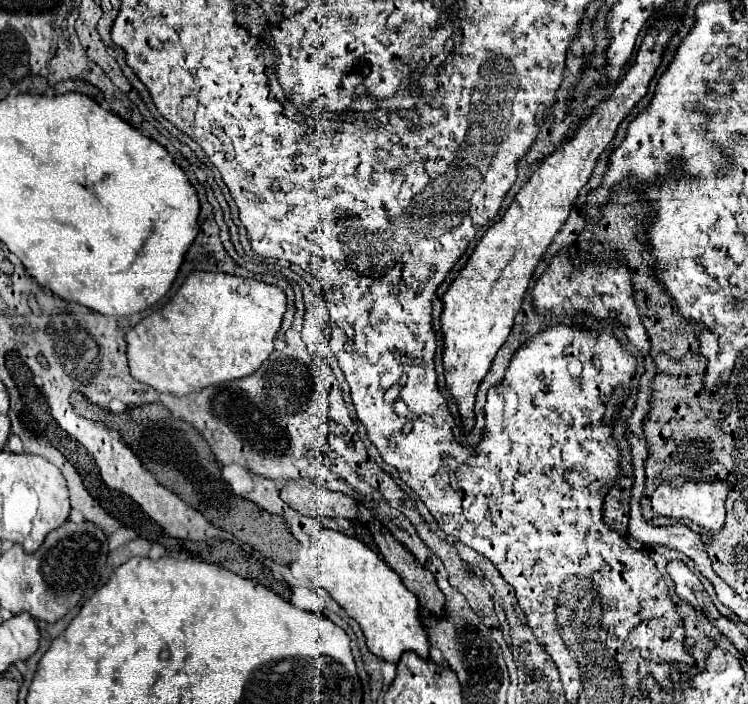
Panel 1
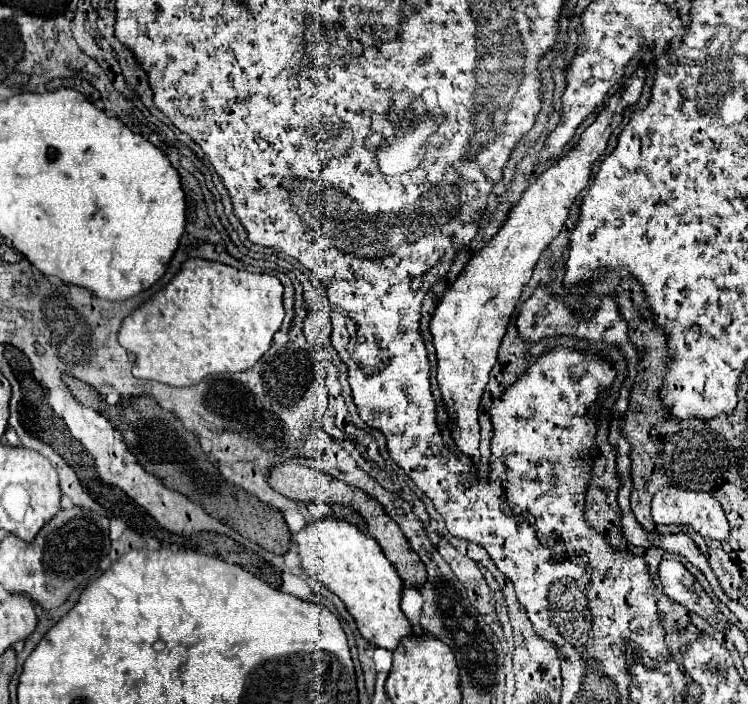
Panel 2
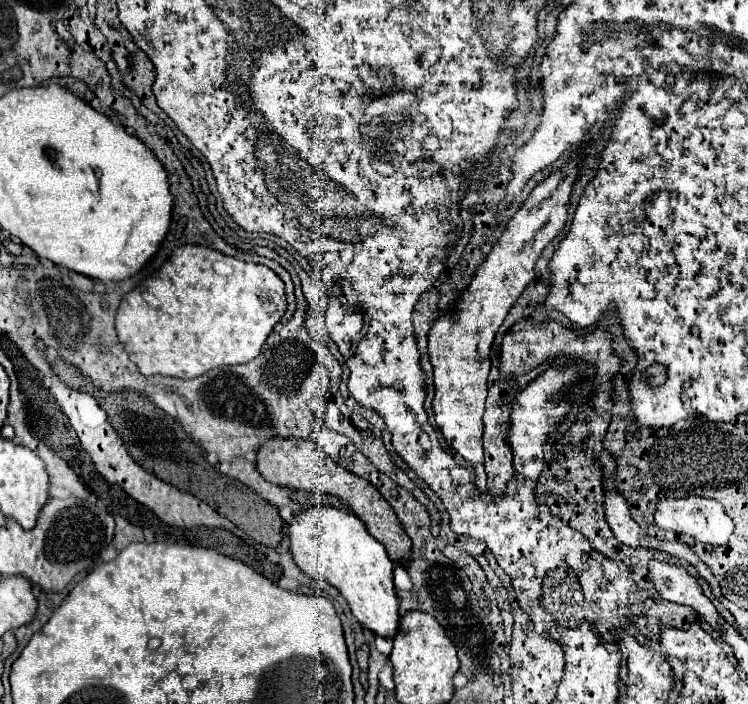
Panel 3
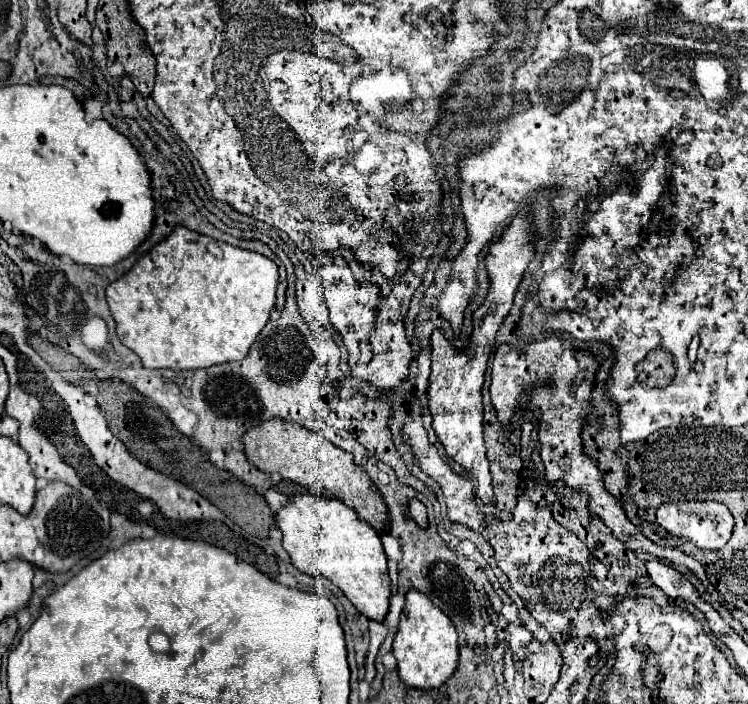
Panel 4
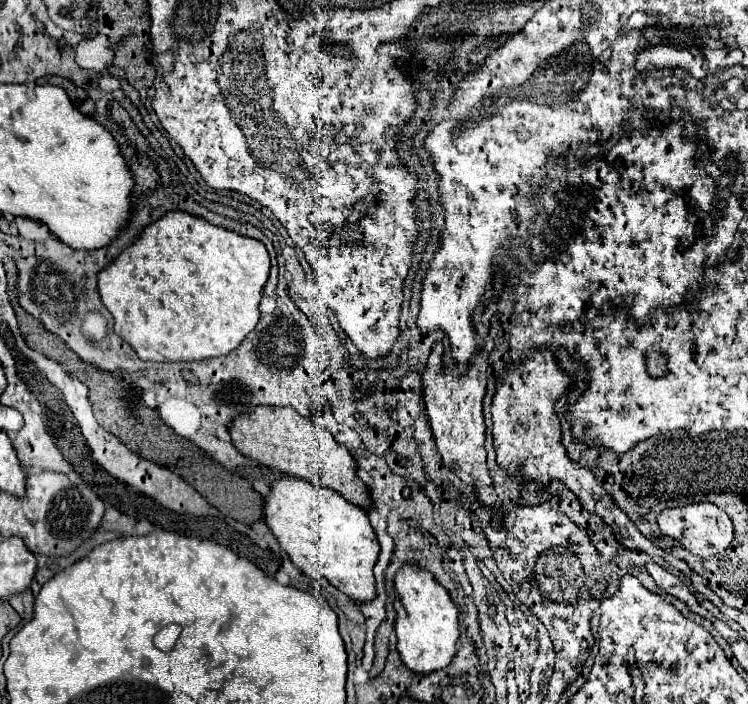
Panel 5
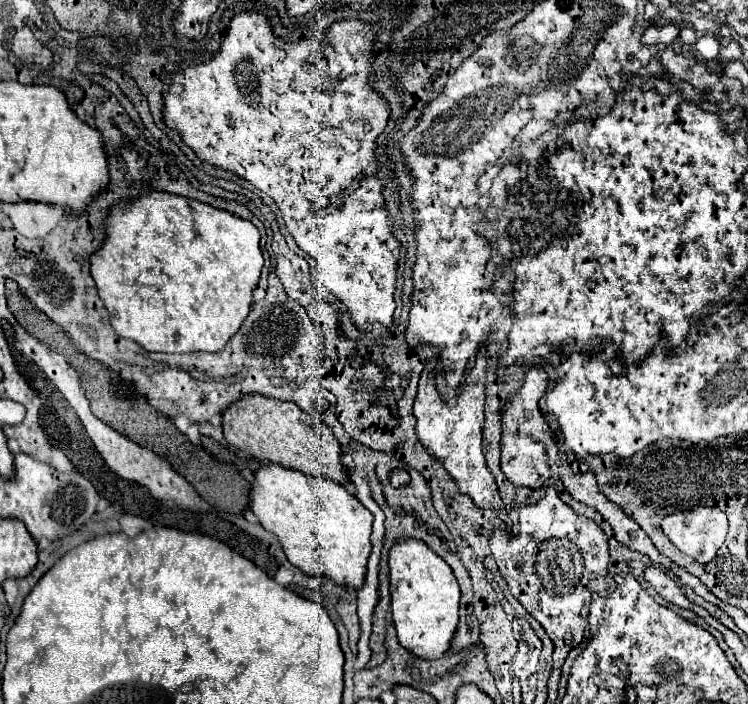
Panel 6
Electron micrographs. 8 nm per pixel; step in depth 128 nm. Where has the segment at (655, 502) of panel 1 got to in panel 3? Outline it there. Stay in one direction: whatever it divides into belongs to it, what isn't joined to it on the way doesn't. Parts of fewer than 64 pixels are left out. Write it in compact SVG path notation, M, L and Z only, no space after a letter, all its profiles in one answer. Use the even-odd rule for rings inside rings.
M690 495L686 498L676 498L676 500L660 500L658 508L654 512L656 524L664 530L674 530L674 532L684 532L688 536L694 536L700 542L712 544L712 546L726 546L728 538L732 534L732 520L724 512L724 508L710 498Z

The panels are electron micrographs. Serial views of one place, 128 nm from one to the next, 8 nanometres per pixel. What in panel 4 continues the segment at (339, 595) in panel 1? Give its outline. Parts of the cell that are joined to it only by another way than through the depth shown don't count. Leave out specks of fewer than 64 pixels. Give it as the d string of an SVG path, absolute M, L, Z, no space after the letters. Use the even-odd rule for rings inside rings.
M310 494L294 496L290 504L286 504L274 518L276 518L276 526L284 534L282 546L288 552L292 564L300 572L310 576L320 576L336 584L362 616L376 622L386 618L390 610L390 576L386 568L386 554L382 548L382 540L378 532L370 528L370 524L364 524L352 508L348 508L344 502L336 498L316 498Z

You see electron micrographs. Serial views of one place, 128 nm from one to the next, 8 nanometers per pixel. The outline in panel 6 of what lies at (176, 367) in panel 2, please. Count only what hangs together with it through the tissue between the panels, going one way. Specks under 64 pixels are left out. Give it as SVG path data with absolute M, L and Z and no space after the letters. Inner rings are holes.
M148 192L148 196L140 196L136 204L120 204L118 208L112 210L112 216L108 216L108 240L92 256L92 278L96 280L98 296L102 298L110 314L112 328L116 330L118 336L134 340L148 352L220 352L228 344L228 340L240 330L240 326L244 324L244 320L252 310L252 292L258 286L262 266L264 266L264 256L260 252L260 232L252 222L202 202L184 200L182 196L176 194Z

